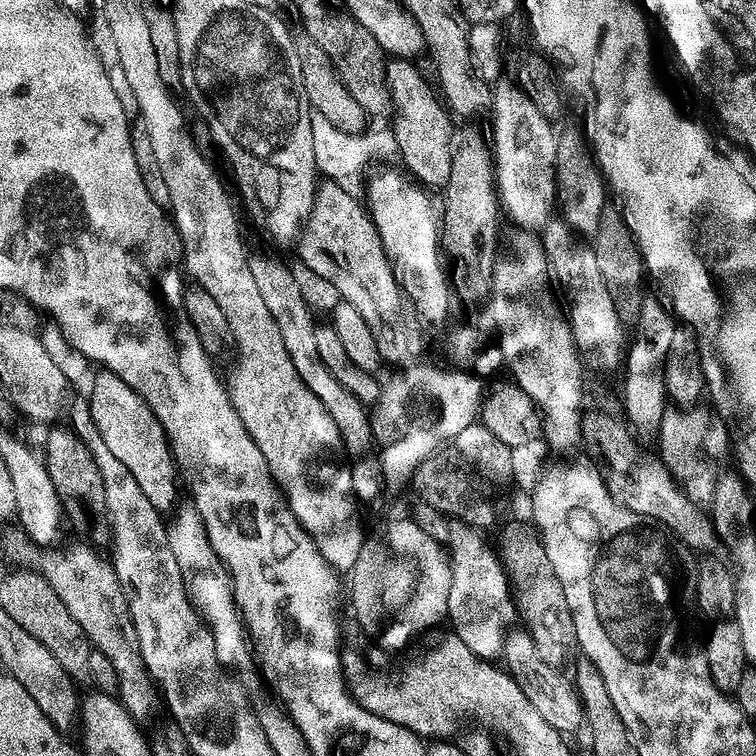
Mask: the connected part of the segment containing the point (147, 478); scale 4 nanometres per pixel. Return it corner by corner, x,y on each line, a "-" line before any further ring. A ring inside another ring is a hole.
107,370
97,372
100,373
92,384
92,397
87,397
86,403
98,434
102,434
102,442
106,442
110,454
114,454
114,458
118,458
118,462
130,470
134,482
138,482
142,494
150,498
153,506
167,510
176,496
176,488
172,482
174,461
164,427
156,421
156,415
148,409
148,403
130,390
122,378

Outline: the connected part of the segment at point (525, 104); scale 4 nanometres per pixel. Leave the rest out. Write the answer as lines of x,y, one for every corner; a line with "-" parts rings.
506,78
493,83
492,100
488,108
492,112
490,138
493,145
493,177
501,209
519,229
538,230
549,219
550,206
556,197
557,140
553,123
542,116
515,81
510,82

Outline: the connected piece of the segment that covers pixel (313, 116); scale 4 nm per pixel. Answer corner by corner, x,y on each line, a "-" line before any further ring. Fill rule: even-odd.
311,109
308,116
317,171
325,179
334,182
344,192
354,197
359,197
363,193
364,172
370,162
397,155
397,142
391,127
387,125
376,130
367,129
363,134
348,135
335,128
323,114
316,110

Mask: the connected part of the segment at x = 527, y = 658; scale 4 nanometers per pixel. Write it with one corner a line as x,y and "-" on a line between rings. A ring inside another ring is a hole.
509,629
504,635
500,656
505,671
514,678
518,688
529,699
534,710
538,711
538,714
541,714
542,718
546,719
546,722
549,722
554,729
559,730
562,734
568,734
578,726
581,727
583,725
583,708
576,693
575,683
568,680
568,683
561,684
559,674
540,658
540,650
533,642
532,636
525,629
514,629

